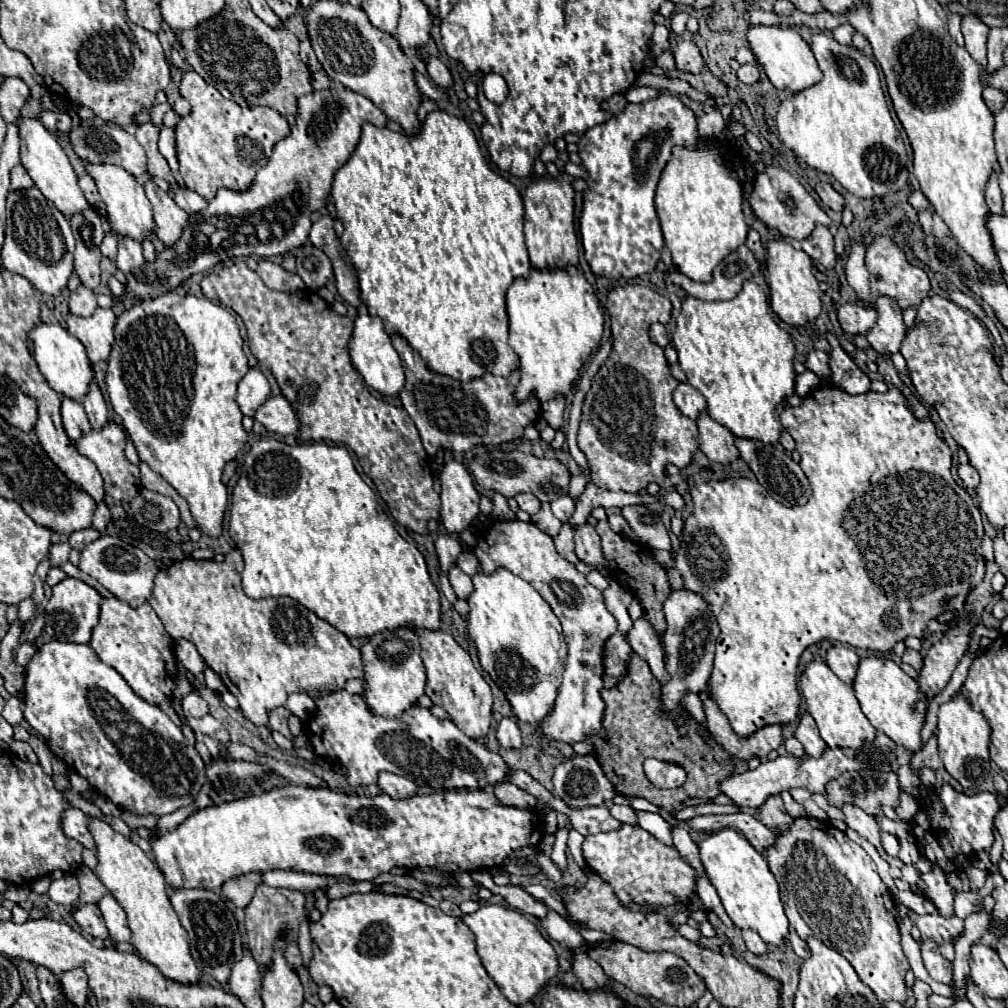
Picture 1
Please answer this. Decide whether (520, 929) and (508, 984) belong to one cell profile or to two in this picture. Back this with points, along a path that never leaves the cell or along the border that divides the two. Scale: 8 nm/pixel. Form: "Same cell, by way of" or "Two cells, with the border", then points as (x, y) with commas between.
Same cell, by way of (508, 956)

